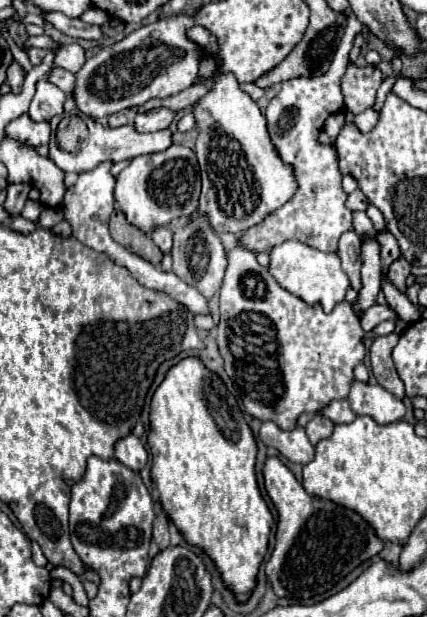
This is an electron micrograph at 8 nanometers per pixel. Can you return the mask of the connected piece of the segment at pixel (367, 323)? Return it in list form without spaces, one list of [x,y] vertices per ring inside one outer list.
[[[374,304],[372,308],[368,308],[368,312],[362,316],[362,328],[364,330],[372,330],[376,324],[384,322],[384,320],[396,320],[398,314],[388,306],[388,304]]]

